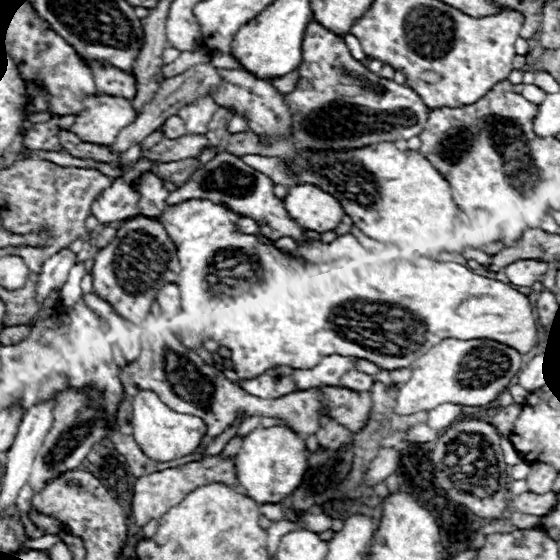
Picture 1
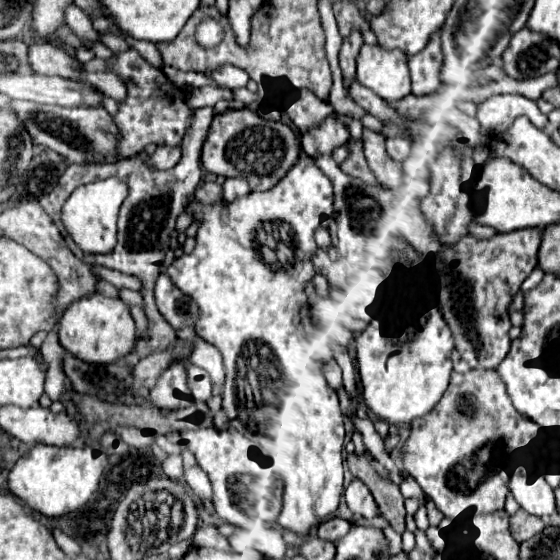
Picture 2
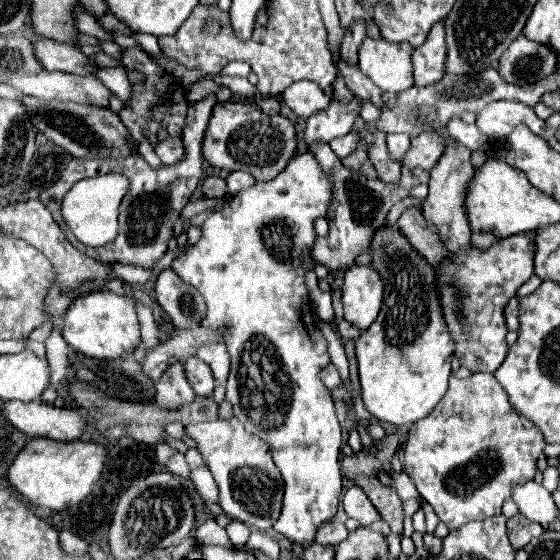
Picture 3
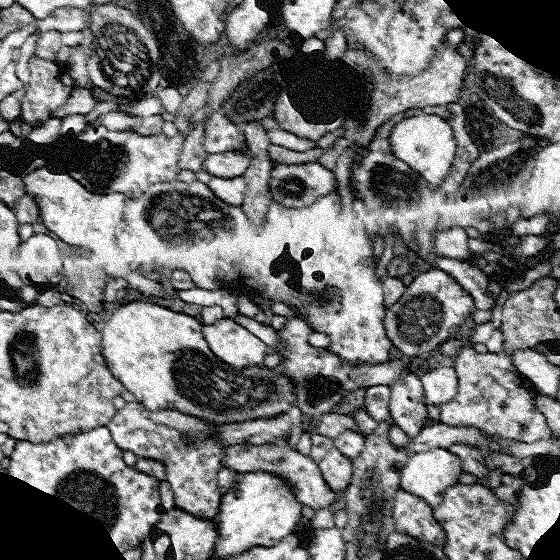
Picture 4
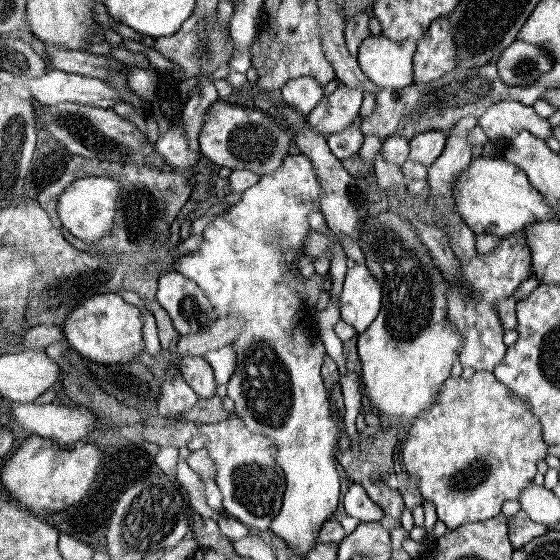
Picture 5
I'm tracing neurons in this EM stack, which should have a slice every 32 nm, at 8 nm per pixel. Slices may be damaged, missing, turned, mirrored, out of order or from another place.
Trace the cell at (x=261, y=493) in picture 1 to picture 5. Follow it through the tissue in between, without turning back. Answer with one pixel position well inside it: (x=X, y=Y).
(x=107, y=331)

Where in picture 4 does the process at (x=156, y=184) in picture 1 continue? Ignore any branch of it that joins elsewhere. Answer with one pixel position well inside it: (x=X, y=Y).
(x=406, y=409)

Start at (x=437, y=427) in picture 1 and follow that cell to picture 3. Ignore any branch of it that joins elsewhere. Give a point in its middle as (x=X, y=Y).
(x=201, y=475)

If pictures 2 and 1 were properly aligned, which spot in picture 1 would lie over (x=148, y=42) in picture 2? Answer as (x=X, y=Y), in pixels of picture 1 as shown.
(x=0, y=333)

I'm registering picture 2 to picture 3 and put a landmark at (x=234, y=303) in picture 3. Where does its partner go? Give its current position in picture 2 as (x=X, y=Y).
(x=232, y=309)

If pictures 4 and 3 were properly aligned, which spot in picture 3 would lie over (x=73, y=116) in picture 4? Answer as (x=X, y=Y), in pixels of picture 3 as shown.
(x=226, y=534)

